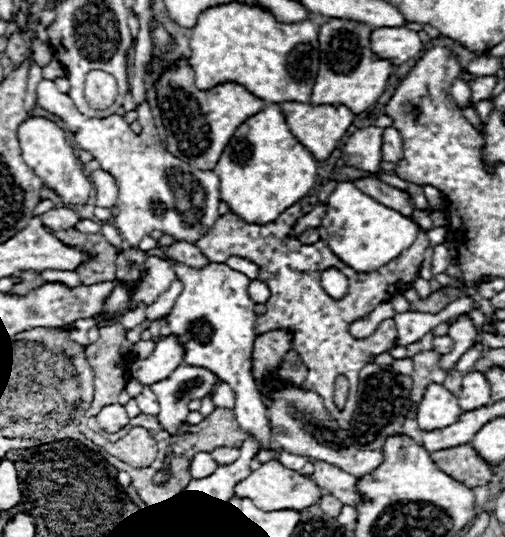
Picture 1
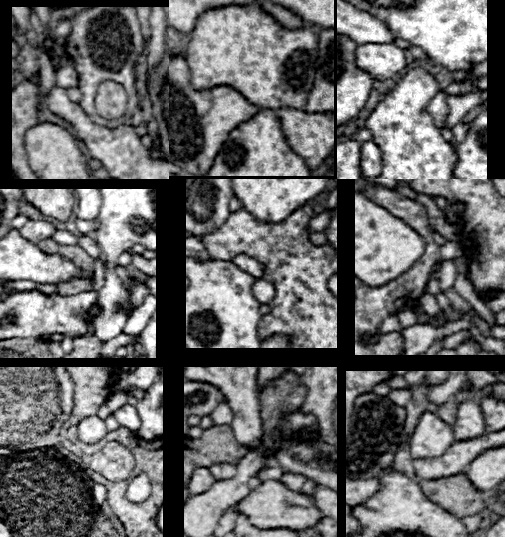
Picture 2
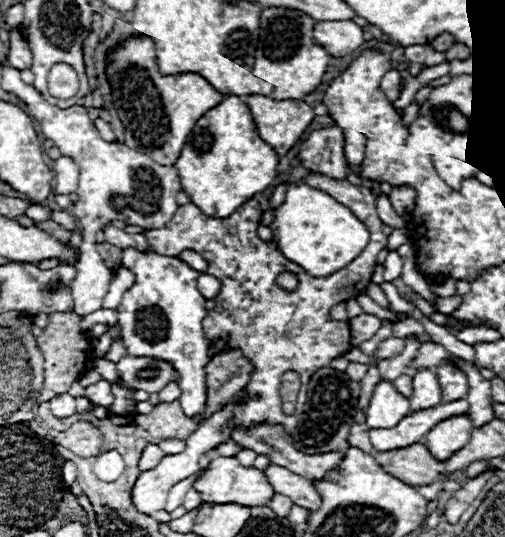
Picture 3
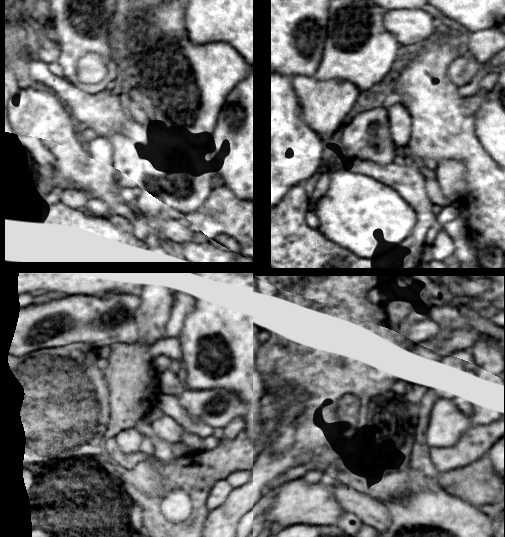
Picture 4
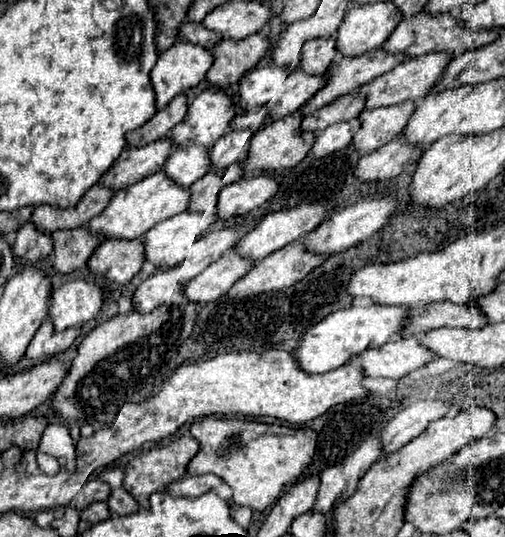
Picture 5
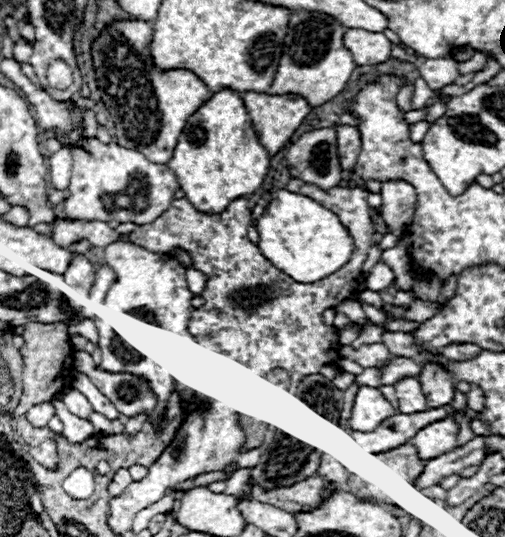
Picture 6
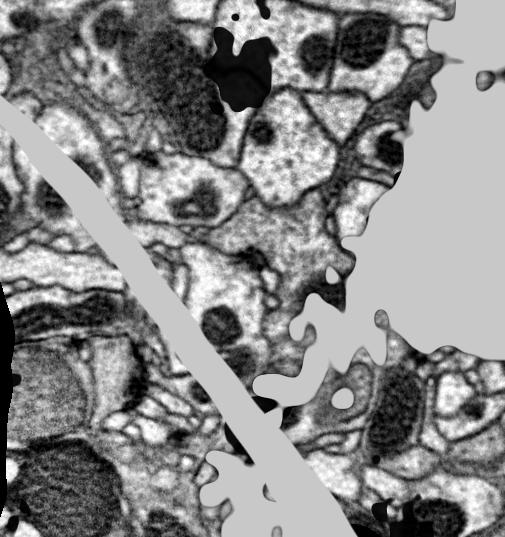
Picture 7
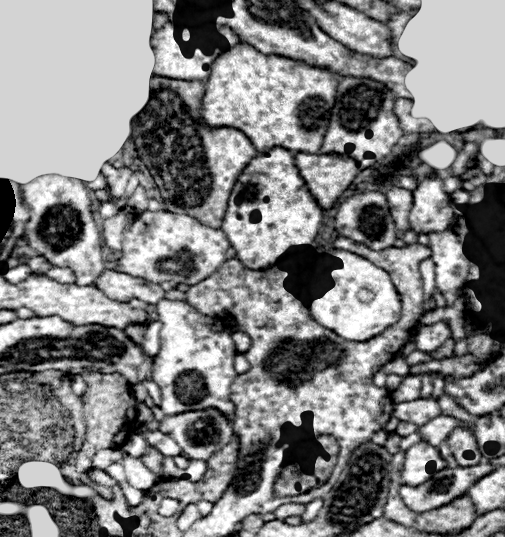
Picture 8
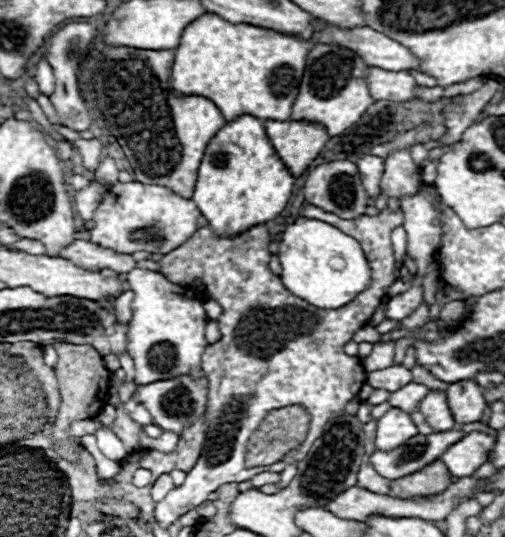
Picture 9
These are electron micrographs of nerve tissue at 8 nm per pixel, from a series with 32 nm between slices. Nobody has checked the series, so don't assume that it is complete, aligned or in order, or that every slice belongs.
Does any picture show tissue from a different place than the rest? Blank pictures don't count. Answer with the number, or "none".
5

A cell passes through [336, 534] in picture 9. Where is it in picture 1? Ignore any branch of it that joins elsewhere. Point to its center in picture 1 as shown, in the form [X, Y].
[333, 480]

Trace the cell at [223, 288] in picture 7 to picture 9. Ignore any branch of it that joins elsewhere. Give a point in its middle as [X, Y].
[167, 336]

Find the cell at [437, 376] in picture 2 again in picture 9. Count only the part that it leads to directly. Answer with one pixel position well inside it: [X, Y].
[391, 379]

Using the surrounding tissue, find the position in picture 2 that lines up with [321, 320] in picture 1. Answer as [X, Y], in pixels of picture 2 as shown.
[327, 322]

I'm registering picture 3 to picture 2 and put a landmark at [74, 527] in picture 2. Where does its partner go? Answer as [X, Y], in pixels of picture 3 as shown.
[45, 504]

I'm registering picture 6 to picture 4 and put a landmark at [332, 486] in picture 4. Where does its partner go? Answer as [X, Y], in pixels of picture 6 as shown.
[234, 497]

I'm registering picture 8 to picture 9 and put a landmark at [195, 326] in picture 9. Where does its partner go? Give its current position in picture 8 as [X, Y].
[223, 356]

